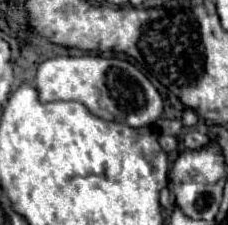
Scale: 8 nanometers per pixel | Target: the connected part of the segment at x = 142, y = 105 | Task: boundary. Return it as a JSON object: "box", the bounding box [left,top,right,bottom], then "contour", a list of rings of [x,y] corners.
{"box":[37,56,163,128],"contour":[[[57,56],[45,60],[37,68],[37,82],[41,102],[75,100],[85,104],[91,114],[103,120],[125,122],[133,128],[149,126],[159,120],[163,112],[163,100],[153,84],[127,60],[101,58],[101,56]]]}

